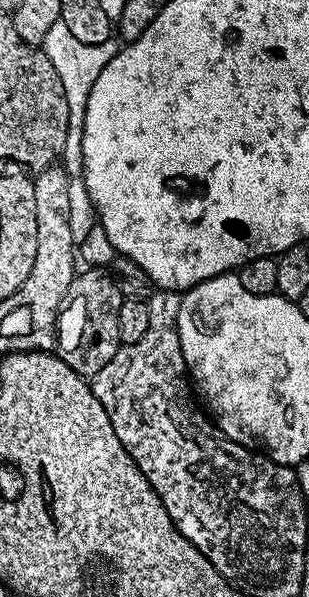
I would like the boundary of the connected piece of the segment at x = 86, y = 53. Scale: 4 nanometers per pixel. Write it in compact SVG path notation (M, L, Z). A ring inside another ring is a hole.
M57 21L51 25L51 29L45 34L45 39L41 44L42 50L55 66L55 71L59 75L60 83L63 85L68 105L68 129L67 137L64 139L64 149L61 154L61 163L70 178L77 179L84 174L82 143L83 125L86 124L87 97L90 95L91 85L95 83L95 78L99 77L103 65L117 55L119 50L118 42L112 38L99 45L86 45L83 41L77 40L71 29L62 21Z

